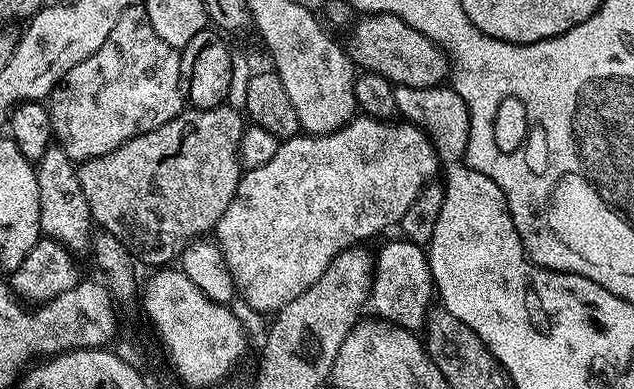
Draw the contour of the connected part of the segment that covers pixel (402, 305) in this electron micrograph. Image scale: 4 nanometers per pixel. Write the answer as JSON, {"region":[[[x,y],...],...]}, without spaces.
{"region":[[[404,237],[396,238],[383,244],[381,252],[376,252],[371,307],[385,322],[417,333],[422,330],[423,320],[431,310],[429,302],[435,299],[433,274],[429,268],[429,256],[422,244],[411,243]]]}

